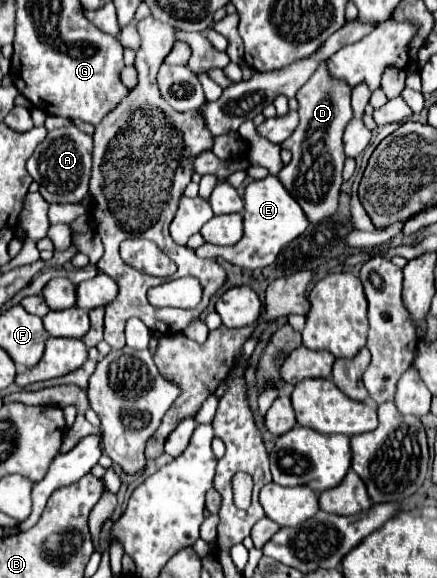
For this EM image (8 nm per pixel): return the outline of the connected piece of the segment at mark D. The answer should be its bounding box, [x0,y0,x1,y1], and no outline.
[280,63,352,223]

